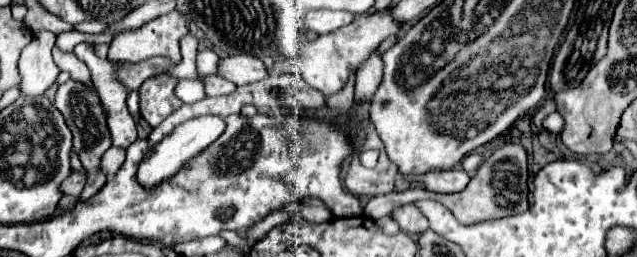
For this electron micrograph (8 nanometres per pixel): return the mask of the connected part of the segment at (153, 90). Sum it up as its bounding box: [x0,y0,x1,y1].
[139,75,181,127]

